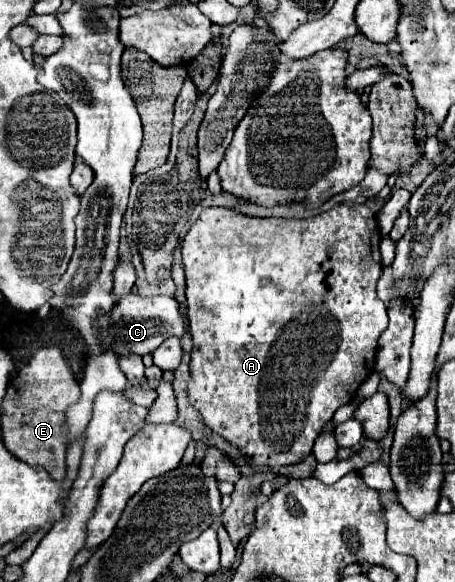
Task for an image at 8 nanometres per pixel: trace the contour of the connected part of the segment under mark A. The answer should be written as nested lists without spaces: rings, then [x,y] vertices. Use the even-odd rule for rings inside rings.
[[[343,202],[335,204],[331,210],[311,216],[305,220],[297,218],[257,218],[239,214],[233,208],[203,208],[201,216],[195,220],[187,236],[183,238],[181,254],[183,266],[187,276],[187,318],[189,318],[189,332],[193,338],[191,350],[191,380],[189,380],[189,398],[191,404],[201,412],[205,424],[227,438],[231,444],[237,444],[249,462],[259,468],[277,470],[285,464],[299,462],[305,454],[311,452],[315,438],[319,436],[323,424],[333,418],[335,410],[347,404],[361,382],[375,372],[375,354],[377,354],[377,340],[381,332],[387,328],[387,310],[381,298],[377,298],[377,280],[383,272],[381,254],[379,254],[381,232],[377,228],[377,216],[369,208],[367,202]]]

